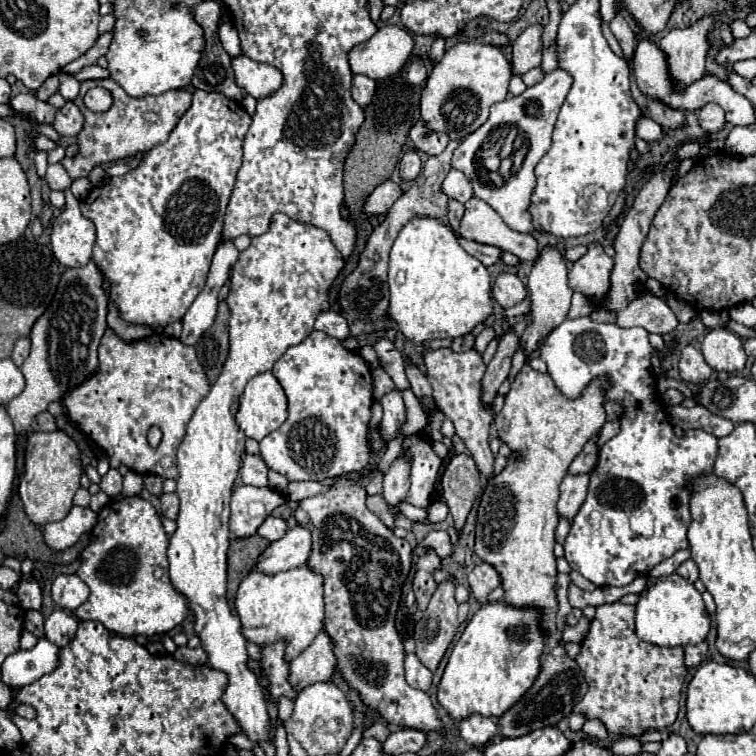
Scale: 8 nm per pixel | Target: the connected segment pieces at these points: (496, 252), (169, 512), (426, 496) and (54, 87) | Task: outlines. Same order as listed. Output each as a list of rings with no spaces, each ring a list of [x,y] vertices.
[[[459,238],[461,246],[471,254],[475,256],[483,266],[491,268],[495,266],[499,260],[501,260],[501,250],[495,248],[495,246],[487,246],[487,244],[479,244],[479,242],[471,242],[471,240],[465,240],[465,238]]]
[[[163,494],[161,496],[161,514],[169,520],[175,520],[179,514],[179,498],[177,494]]]
[[[407,436],[403,440],[403,448],[409,448],[413,456],[411,464],[411,490],[407,502],[419,508],[427,508],[431,504],[431,494],[435,490],[435,482],[441,468],[441,458],[435,456],[429,442],[419,436]]]
[[[53,74],[53,76],[49,76],[43,84],[41,84],[41,88],[35,92],[35,96],[39,98],[39,100],[43,100],[43,102],[47,102],[53,94],[57,94],[59,92],[59,74]]]

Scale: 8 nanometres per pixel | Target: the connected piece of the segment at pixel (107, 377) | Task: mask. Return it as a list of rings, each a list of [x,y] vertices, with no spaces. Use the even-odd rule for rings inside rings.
[[[107,328],[99,344],[97,372],[71,390],[63,398],[63,404],[69,420],[107,452],[111,468],[125,464],[139,474],[157,474],[177,480],[177,446],[185,436],[187,422],[209,388],[209,378],[193,346],[185,346],[177,338],[161,332],[153,332],[143,340],[125,342]],[[151,426],[159,426],[163,432],[159,448],[149,448],[147,444],[147,430]],[[165,458],[171,458],[171,466],[167,468],[163,466]]]

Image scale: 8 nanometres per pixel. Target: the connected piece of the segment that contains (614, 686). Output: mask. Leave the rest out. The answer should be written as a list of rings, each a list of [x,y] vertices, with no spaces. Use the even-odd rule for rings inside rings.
[[[613,602],[613,604],[603,604],[597,606],[595,618],[591,620],[589,632],[581,642],[581,652],[575,658],[579,664],[587,684],[589,692],[583,696],[583,700],[573,708],[575,714],[583,714],[587,720],[597,718],[605,724],[607,732],[619,734],[619,736],[635,736],[639,738],[647,730],[655,728],[669,728],[679,712],[679,700],[681,700],[681,688],[687,676],[687,666],[683,658],[683,648],[681,646],[655,646],[647,644],[637,638],[635,626],[633,626],[633,610],[635,606],[623,604],[623,602]]]

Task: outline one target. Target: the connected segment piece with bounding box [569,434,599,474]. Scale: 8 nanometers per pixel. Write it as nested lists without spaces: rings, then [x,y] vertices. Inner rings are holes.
[[[595,434],[595,436],[585,444],[585,448],[579,452],[579,456],[571,462],[569,474],[587,474],[587,472],[591,472],[591,470],[595,468],[595,464],[597,464],[597,454],[599,454],[597,440],[599,440],[599,434]]]

